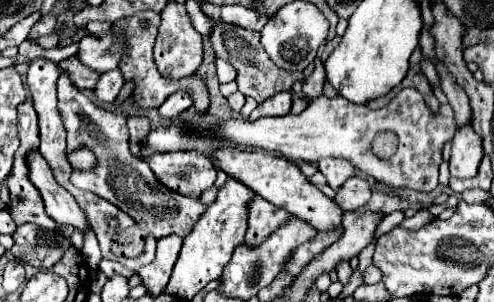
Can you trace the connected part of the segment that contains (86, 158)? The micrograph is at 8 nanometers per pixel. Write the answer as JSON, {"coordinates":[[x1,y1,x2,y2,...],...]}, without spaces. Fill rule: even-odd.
{"coordinates":[[81,148,81,150,73,152,73,154,69,154,69,162,71,162,71,166,81,168,81,170,83,168,93,168,95,166,95,154,91,150]]}

